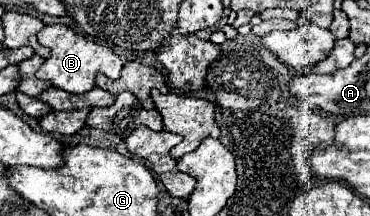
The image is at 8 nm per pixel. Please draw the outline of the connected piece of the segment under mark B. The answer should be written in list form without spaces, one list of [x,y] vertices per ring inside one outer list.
[[[45,25],[37,33],[37,39],[41,45],[51,49],[51,57],[45,59],[45,63],[37,69],[37,77],[51,81],[57,89],[63,89],[67,93],[85,93],[95,87],[97,73],[103,73],[109,79],[119,79],[123,61],[109,47],[87,41],[85,37],[73,33],[67,25]]]

